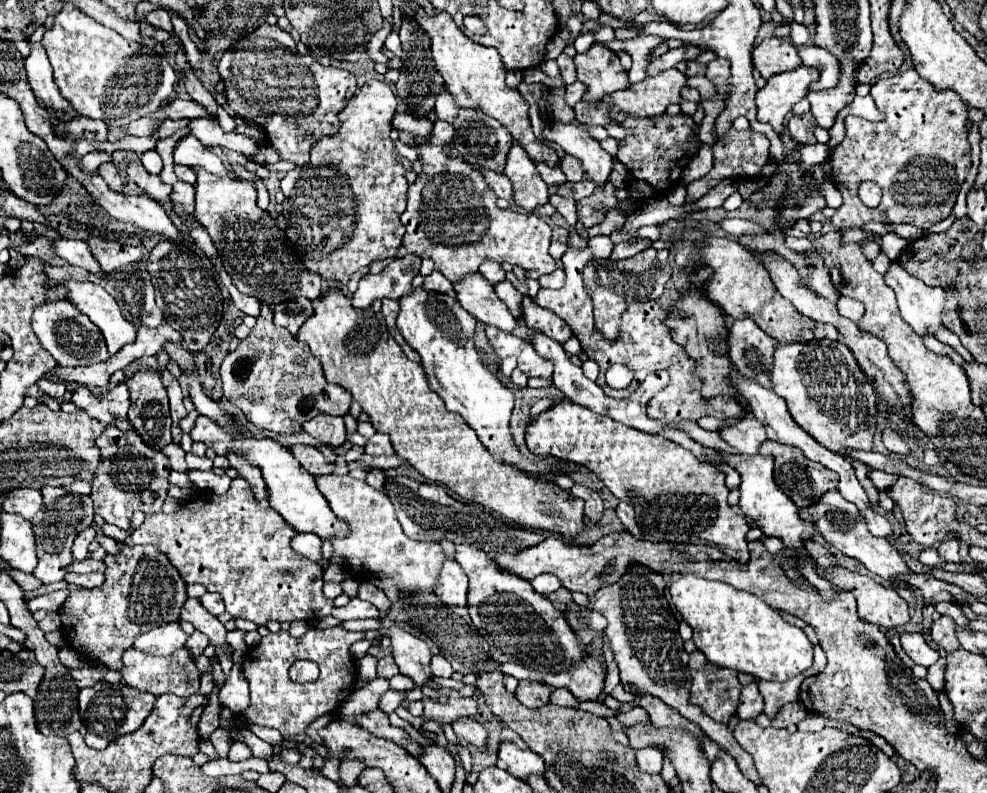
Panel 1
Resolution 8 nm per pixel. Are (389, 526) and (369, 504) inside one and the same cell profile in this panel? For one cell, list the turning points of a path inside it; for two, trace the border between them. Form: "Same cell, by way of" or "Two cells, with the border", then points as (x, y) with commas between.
Same cell, by way of (375, 517)

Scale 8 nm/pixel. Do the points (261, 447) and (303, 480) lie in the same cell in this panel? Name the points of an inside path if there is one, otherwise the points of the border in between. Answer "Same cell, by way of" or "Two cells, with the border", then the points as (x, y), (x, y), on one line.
Same cell, by way of (276, 470)

